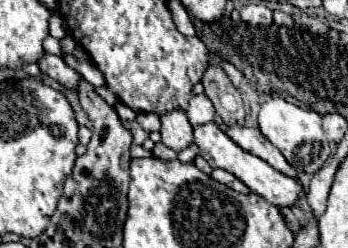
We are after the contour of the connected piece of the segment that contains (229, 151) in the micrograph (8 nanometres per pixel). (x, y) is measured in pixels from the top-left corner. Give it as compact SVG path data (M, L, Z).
M205 123L205 125L197 125L193 129L195 133L195 145L199 147L201 157L215 169L221 167L229 173L233 173L237 179L241 179L253 193L261 195L263 199L267 199L269 203L277 205L277 207L291 207L293 203L297 203L299 195L301 195L301 183L297 179L291 179L283 173L279 173L277 169L273 169L269 163L265 163L263 159L251 155L249 151L241 149L237 143L233 143L229 139L229 135L217 125L217 123Z

